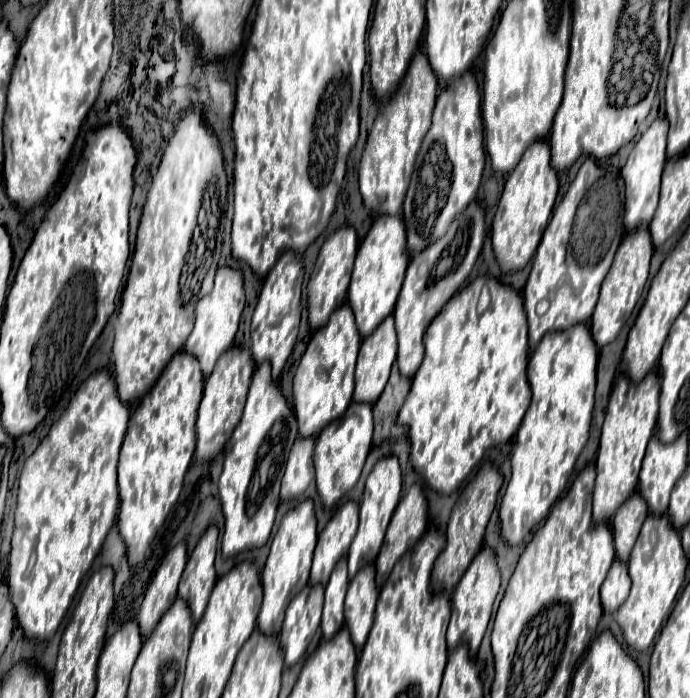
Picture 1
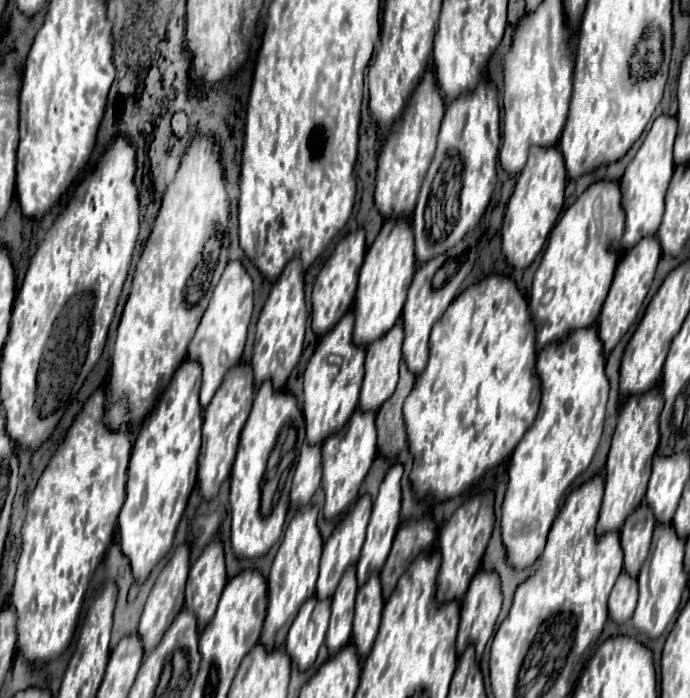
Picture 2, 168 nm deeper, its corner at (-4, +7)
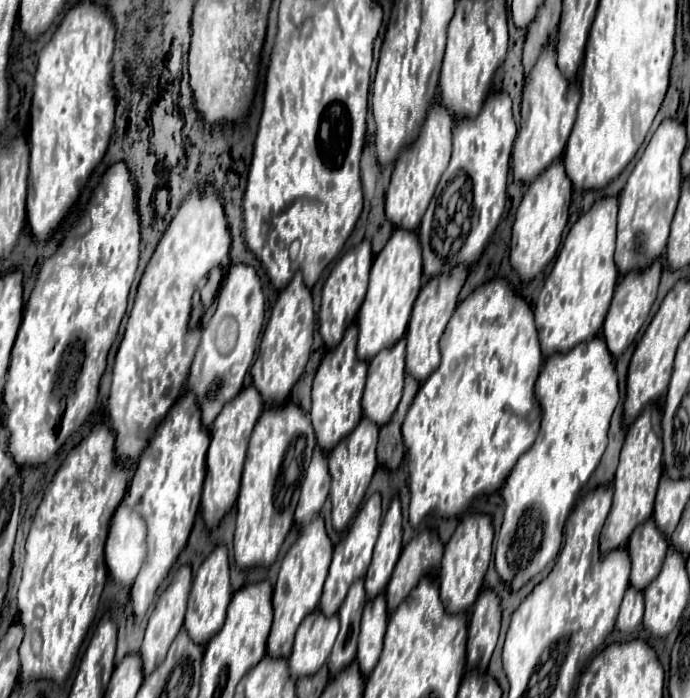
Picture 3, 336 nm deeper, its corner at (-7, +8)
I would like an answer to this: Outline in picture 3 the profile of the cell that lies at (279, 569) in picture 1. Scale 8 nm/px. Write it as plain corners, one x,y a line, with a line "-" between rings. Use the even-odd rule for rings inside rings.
319,515
307,527
303,527
299,539
287,551
287,555
281,563
279,579
277,579
277,585
273,591
275,619
273,619
271,635
267,641
267,655
269,657
273,657
273,659
289,657
297,627
301,625
301,621
309,613
313,613
317,609
317,603
319,603
321,593
323,593
323,583
325,583
327,571
329,571
331,555
333,555
333,543
325,533
325,523
323,523
323,517

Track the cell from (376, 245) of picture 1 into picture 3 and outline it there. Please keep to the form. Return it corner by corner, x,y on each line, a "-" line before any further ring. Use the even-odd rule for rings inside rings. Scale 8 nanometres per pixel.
395,229
371,267
369,291
359,311
359,343
357,343
359,359
371,361
379,351
393,347
405,335
413,303
421,289
421,275
423,263
419,237
413,231

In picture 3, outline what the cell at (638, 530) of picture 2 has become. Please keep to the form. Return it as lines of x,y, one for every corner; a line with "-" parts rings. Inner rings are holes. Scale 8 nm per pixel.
653,519
633,531
627,543
627,553
631,557
631,585
635,589
643,591
659,575
667,549
669,543
655,527

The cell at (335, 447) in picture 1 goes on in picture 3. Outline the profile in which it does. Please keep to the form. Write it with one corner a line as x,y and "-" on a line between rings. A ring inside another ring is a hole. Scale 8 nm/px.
367,417
361,419
361,423
355,427
351,435
347,435
331,453
329,453
329,473
331,473
331,503
333,503
333,527
335,531
345,531
357,513
365,489
377,469
377,457
375,457
375,445
377,445
379,427
371,423

